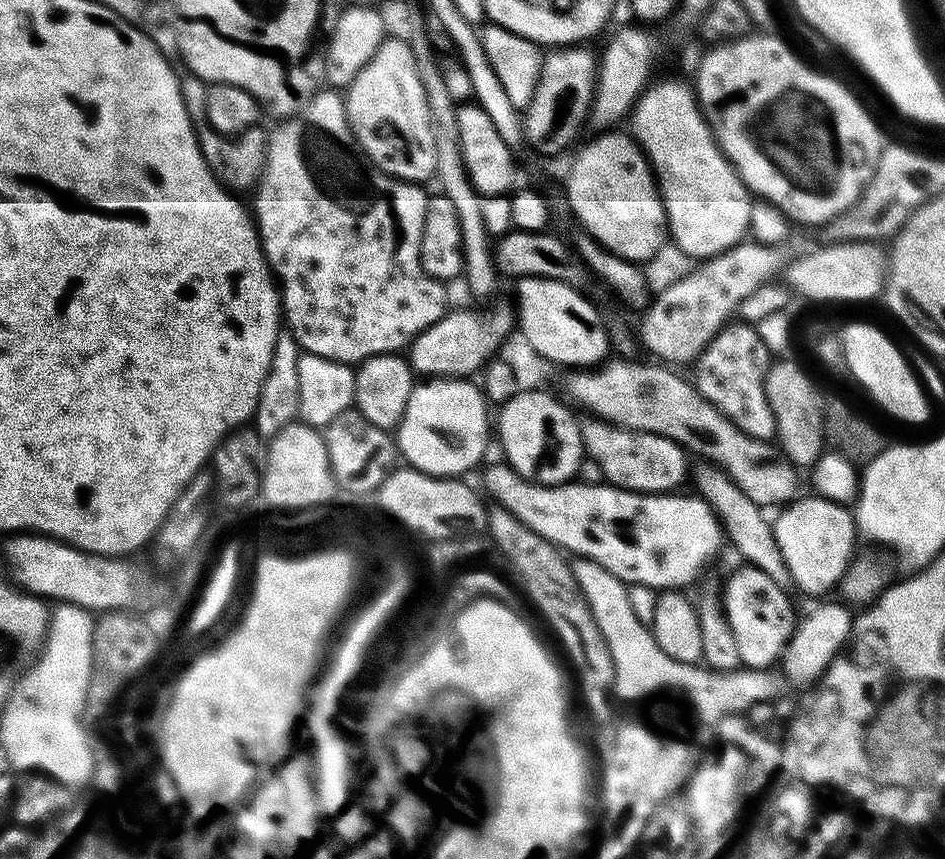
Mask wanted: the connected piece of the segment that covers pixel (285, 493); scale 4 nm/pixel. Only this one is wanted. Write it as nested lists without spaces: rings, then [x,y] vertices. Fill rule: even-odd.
[[[291,422],[270,440],[266,450],[267,460],[263,470],[262,500],[272,504],[307,504],[313,500],[322,500],[332,492],[332,483],[327,478],[328,447],[324,444],[324,436],[311,424]]]

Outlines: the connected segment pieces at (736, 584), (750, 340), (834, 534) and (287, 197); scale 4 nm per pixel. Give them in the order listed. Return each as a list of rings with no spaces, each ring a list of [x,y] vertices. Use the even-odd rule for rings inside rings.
[[[740,566],[722,588],[722,603],[728,616],[740,663],[745,668],[767,669],[782,656],[792,633],[795,631],[798,613],[788,601],[789,593],[779,588],[765,572],[751,566]]]
[[[732,322],[700,353],[695,365],[694,383],[698,391],[722,415],[734,421],[747,436],[771,441],[776,434],[776,423],[764,389],[764,379],[769,367],[768,347],[756,333],[755,327],[743,322]]]
[[[821,498],[804,499],[787,505],[781,511],[784,513],[774,520],[776,545],[792,576],[793,585],[808,596],[820,596],[839,585],[841,576],[852,563],[852,547],[858,541],[858,529],[853,513],[843,503]]]
[[[336,90],[317,91],[316,95],[308,101],[308,105],[305,106],[300,112],[297,112],[295,116],[290,116],[279,121],[280,124],[276,129],[271,129],[268,137],[268,157],[264,160],[264,172],[260,175],[260,179],[254,189],[254,195],[256,195],[256,212],[254,208],[254,223],[260,234],[260,245],[264,247],[264,257],[268,260],[268,267],[272,269],[275,279],[278,281],[279,291],[282,293],[282,316],[286,321],[286,327],[292,332],[299,347],[303,349],[309,356],[317,356],[318,358],[326,358],[327,360],[333,360],[339,364],[346,364],[349,366],[358,366],[362,361],[370,359],[372,356],[387,356],[389,354],[399,353],[401,350],[407,349],[411,345],[412,341],[416,337],[420,336],[430,327],[434,322],[438,322],[446,311],[446,305],[444,305],[444,288],[445,285],[441,281],[436,280],[433,276],[428,276],[422,270],[420,265],[420,243],[422,242],[422,226],[424,225],[424,219],[426,218],[426,206],[428,205],[429,193],[423,192],[421,185],[416,182],[409,182],[407,180],[398,180],[394,176],[387,176],[385,172],[381,172],[375,164],[371,163],[367,156],[364,155],[359,144],[356,143],[356,136],[352,133],[352,127],[348,121],[348,112],[344,108],[344,102],[341,93]]]

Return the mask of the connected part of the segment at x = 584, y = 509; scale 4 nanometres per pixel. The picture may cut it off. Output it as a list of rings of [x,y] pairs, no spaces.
[[[506,462],[492,464],[484,472],[484,488],[499,507],[510,510],[518,522],[525,524],[543,540],[549,540],[573,557],[584,557],[598,563],[628,586],[641,584],[653,590],[680,590],[688,584],[712,559],[720,548],[722,525],[706,501],[699,495],[645,494],[628,492],[607,482],[599,484],[533,484],[521,478]]]

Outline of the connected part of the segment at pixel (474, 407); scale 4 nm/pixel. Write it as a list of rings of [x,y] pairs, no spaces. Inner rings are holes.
[[[428,378],[423,382],[424,384],[417,383],[412,389],[410,394],[410,402],[406,402],[406,410],[404,411],[403,418],[400,419],[400,427],[395,429],[394,436],[396,436],[396,444],[398,447],[399,455],[405,456],[409,459],[410,465],[413,468],[424,472],[427,476],[438,476],[441,478],[460,478],[463,477],[463,472],[468,472],[480,459],[484,456],[484,451],[488,448],[488,428],[490,432],[490,420],[488,424],[488,411],[490,405],[481,389],[472,385],[473,381],[468,378]]]

